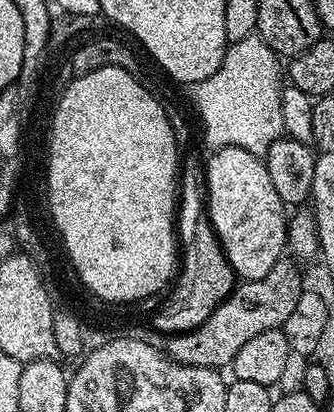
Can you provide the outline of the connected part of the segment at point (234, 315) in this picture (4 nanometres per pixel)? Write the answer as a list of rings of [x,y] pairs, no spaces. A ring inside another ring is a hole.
[[[281,257],[274,269],[266,273],[266,277],[241,282],[227,301],[218,305],[214,314],[200,327],[179,335],[167,336],[168,358],[182,365],[224,369],[231,365],[234,357],[238,357],[238,349],[242,349],[246,341],[251,341],[253,337],[258,337],[258,333],[266,333],[275,327],[283,328],[302,292],[300,271],[295,265],[297,266],[291,258]]]

